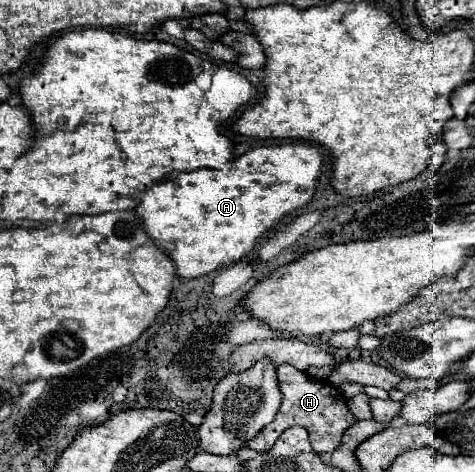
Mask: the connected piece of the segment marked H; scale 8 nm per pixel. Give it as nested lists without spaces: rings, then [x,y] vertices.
[[[282,364],[278,366],[278,382],[280,382],[280,390],[284,394],[282,398],[282,406],[274,418],[274,422],[270,422],[268,426],[264,426],[256,438],[252,438],[250,442],[246,442],[248,448],[258,450],[258,452],[270,452],[272,446],[276,444],[276,440],[280,438],[280,434],[290,428],[290,426],[304,426],[310,434],[310,442],[312,448],[318,454],[330,454],[340,446],[340,440],[344,436],[344,432],[358,420],[346,406],[346,400],[338,394],[338,390],[326,382],[316,382],[310,380],[308,374]]]

